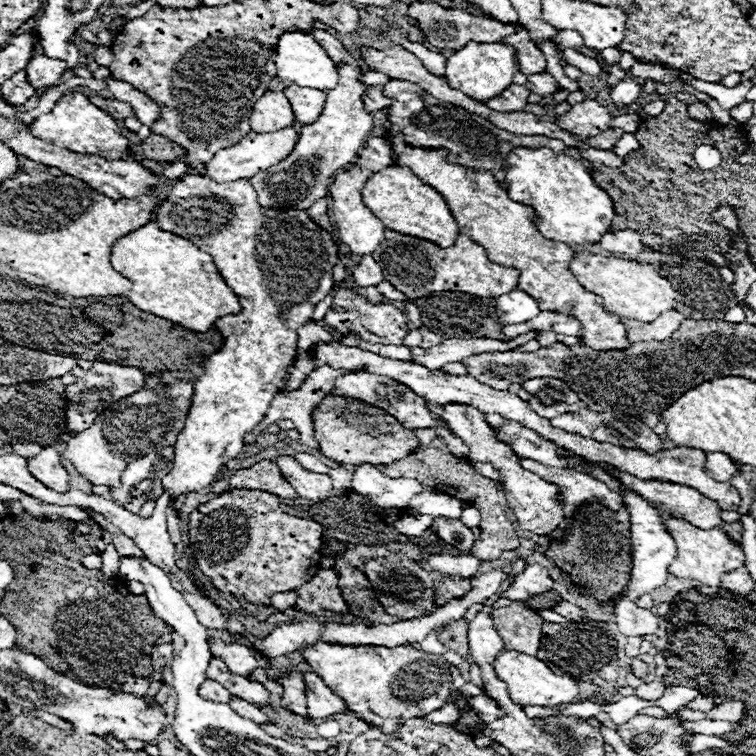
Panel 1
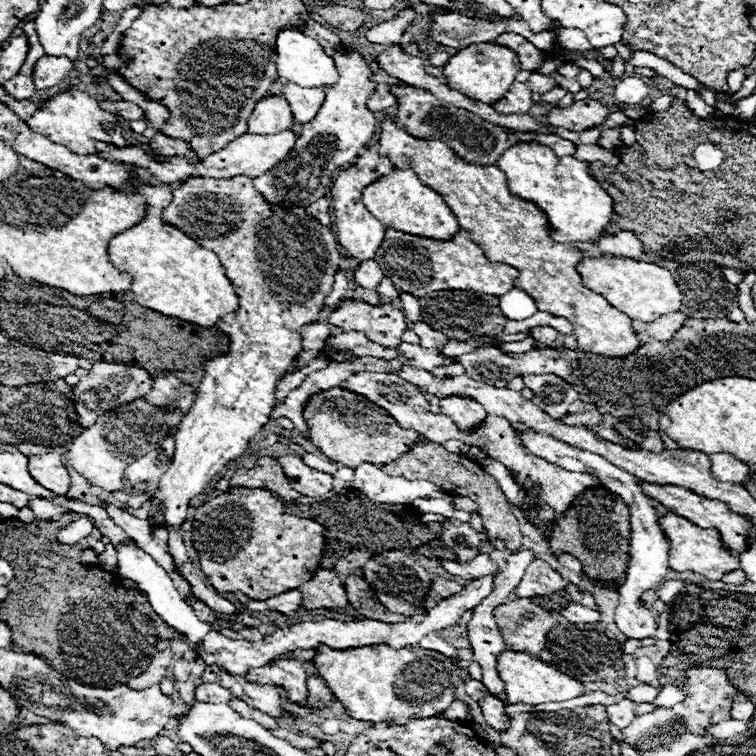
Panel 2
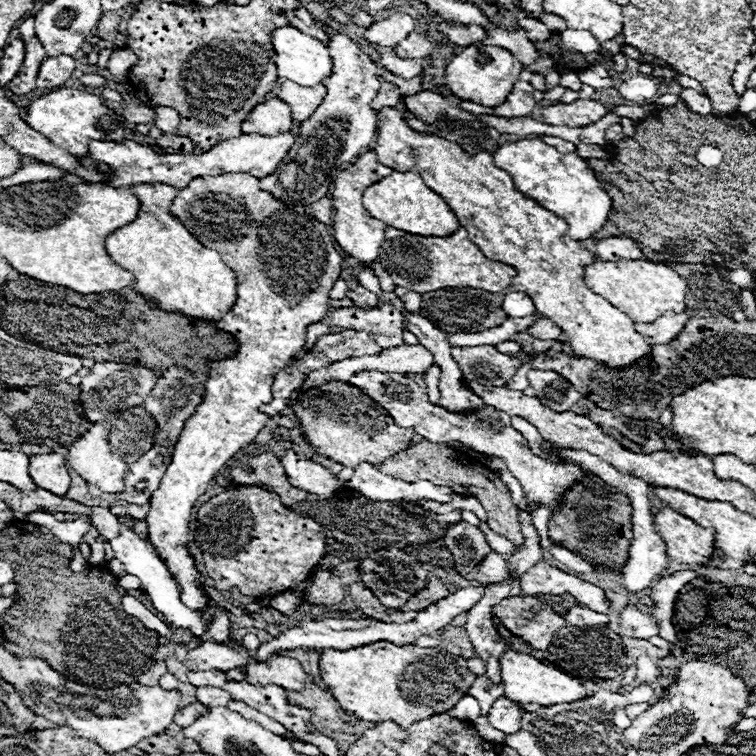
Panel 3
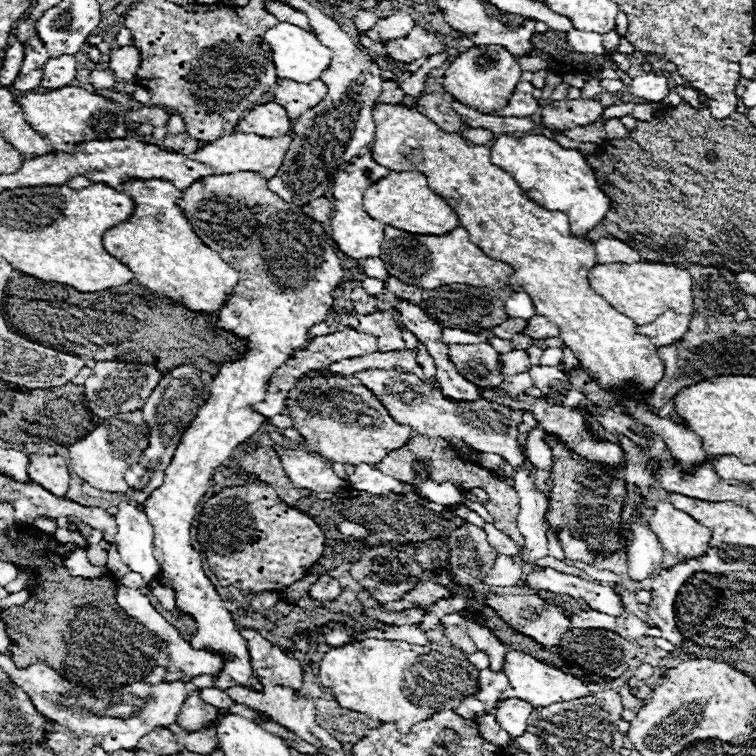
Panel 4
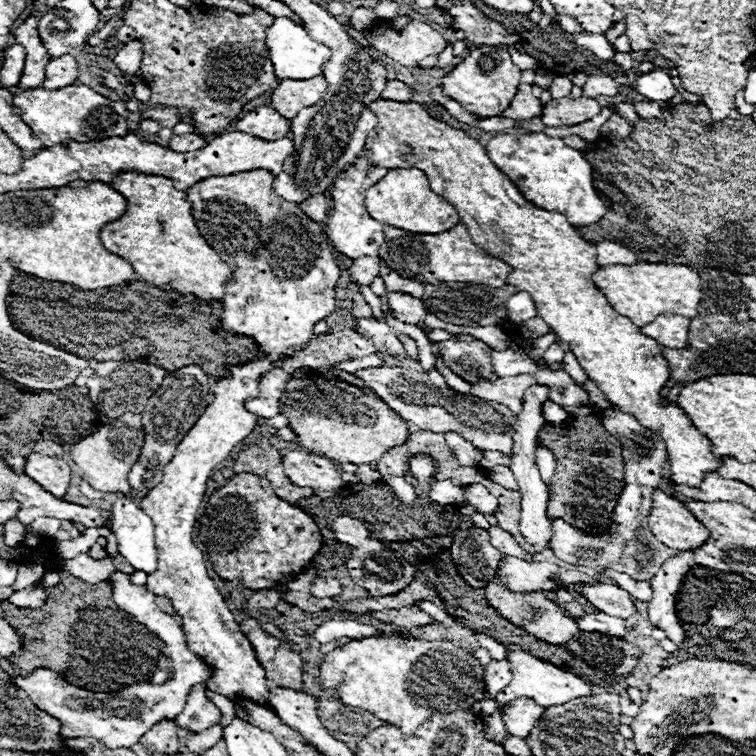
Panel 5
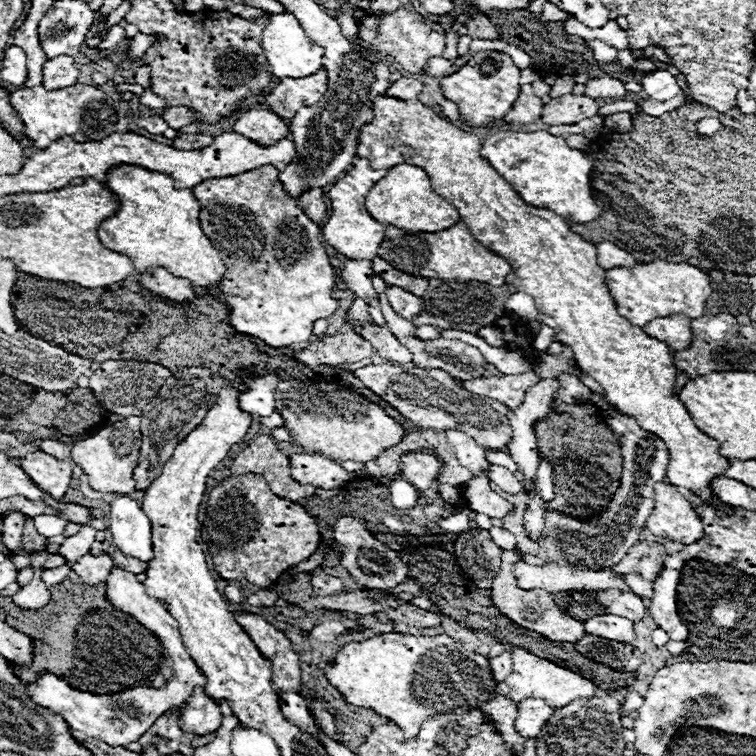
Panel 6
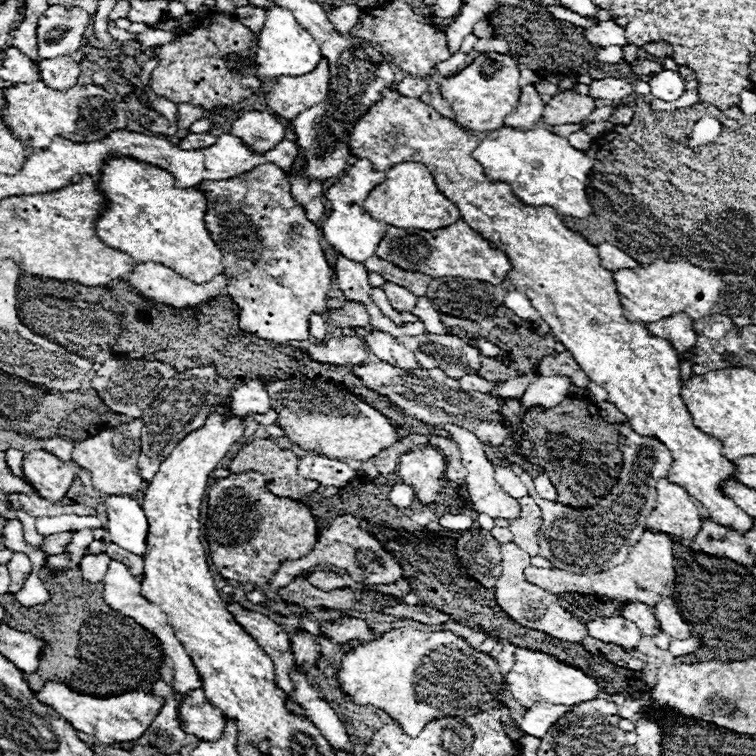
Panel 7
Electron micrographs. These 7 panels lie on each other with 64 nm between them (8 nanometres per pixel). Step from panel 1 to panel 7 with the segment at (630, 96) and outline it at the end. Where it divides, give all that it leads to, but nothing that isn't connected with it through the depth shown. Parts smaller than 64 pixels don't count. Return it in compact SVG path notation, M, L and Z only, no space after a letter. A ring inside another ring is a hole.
M662 70L654 76L650 76L648 84L650 84L650 94L664 102L672 102L672 100L680 98L680 94L686 90L684 78L672 70Z

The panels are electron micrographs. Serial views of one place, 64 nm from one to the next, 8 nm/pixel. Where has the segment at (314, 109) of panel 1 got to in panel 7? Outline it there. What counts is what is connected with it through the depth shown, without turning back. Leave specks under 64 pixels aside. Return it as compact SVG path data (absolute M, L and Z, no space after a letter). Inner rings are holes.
M322 58L314 72L306 76L280 76L266 94L266 104L282 118L292 120L298 112L326 100L330 88L328 62Z

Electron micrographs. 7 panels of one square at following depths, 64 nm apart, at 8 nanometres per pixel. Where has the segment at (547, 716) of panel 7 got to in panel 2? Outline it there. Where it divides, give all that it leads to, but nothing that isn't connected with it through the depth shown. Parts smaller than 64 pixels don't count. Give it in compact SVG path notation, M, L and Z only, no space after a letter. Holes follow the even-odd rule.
M486 696L486 698L482 698L480 702L478 702L478 706L482 708L482 714L484 714L484 720L492 726L492 728L496 728L496 730L502 730L502 728L506 728L506 714L504 714L504 704L502 704L502 700L498 700L498 698L494 698L494 696Z

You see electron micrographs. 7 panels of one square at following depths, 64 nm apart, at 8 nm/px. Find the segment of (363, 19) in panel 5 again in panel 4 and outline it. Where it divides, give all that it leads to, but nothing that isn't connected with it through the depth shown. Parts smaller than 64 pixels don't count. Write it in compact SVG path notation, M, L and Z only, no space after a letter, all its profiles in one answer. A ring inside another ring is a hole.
M360 9L354 16L354 23L360 32L364 33L374 26L379 17L372 11Z

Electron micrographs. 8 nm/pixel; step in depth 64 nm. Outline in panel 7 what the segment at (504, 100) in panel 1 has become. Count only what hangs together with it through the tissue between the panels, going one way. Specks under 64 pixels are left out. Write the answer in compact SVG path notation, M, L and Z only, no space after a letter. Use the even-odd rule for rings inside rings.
M528 84L528 86L522 86L520 102L516 110L510 116L506 116L504 124L512 128L530 128L542 118L542 112L544 112L544 102L540 100L534 86Z

